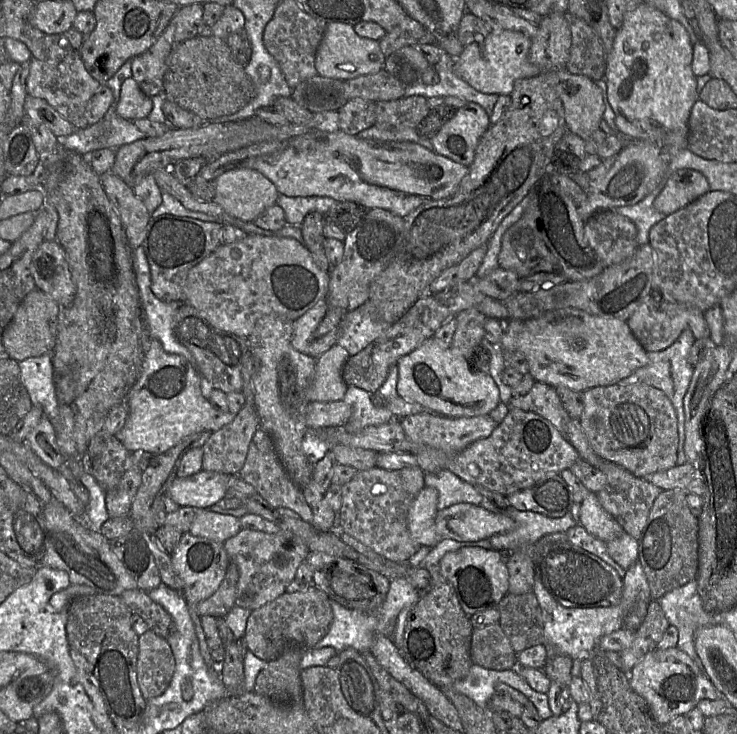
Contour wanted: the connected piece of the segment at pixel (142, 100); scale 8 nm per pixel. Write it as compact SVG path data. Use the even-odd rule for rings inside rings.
M133 77L126 79L121 87L120 100L116 107L119 117L126 120L137 120L148 117L152 110L152 99L141 89Z

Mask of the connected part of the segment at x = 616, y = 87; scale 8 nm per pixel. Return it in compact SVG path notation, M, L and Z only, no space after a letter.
M645 1L625 15L616 31L613 48L606 56L605 78L616 127L629 141L641 140L661 145L670 132L688 126L691 110L699 100L697 77L691 69L692 60L689 34L678 21Z

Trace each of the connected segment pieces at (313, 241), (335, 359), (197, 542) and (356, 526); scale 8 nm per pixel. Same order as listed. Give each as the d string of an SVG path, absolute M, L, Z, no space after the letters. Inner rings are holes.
M318 212L307 214L300 225L303 245L311 253L315 263L323 270L330 270L324 248L323 248L323 215Z
M335 344L316 358L315 372L305 391L308 402L343 399L347 389L343 379L343 367L349 356L344 347Z
M186 532L182 535L179 544L170 556L173 568L183 583L180 593L189 608L199 642L200 653L209 669L220 672L221 663L217 663L211 656L201 625L201 616L198 614L197 608L201 602L216 592L226 576L230 561L224 543L193 536L190 532Z
M418 466L399 470L373 467L358 471L350 481L341 486L341 508L337 532L345 532L384 558L407 563L408 559L420 548L409 533L407 520L411 504L425 487L424 475L424 471Z

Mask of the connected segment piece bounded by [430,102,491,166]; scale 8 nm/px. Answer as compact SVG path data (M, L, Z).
M466 102L431 137L432 150L470 166L479 138L490 125L488 113L479 104Z

